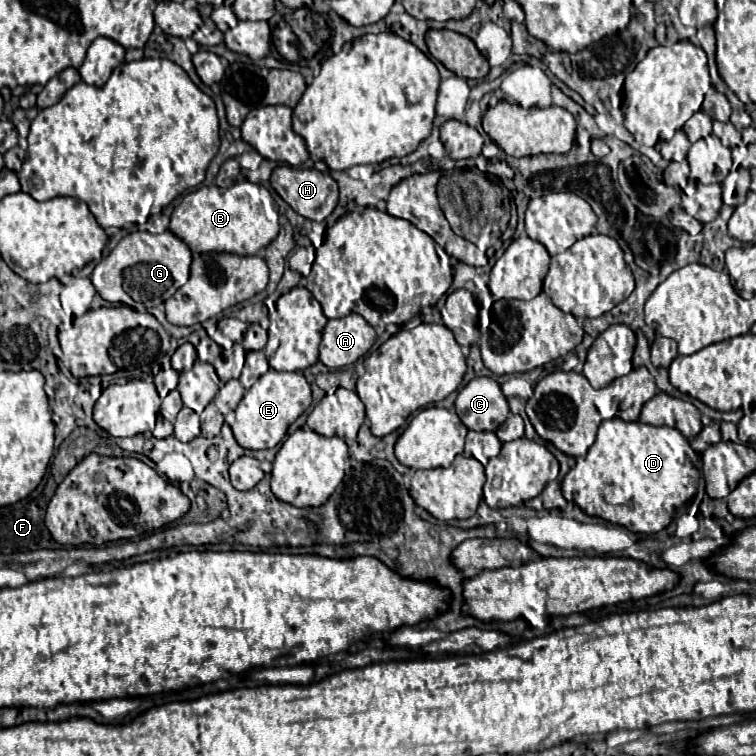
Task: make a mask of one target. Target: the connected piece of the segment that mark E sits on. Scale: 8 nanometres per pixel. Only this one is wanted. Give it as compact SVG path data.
M269 370L263 374L241 398L239 406L235 408L235 424L233 436L239 442L239 446L247 450L265 450L277 446L283 436L287 434L287 428L311 406L311 388L301 372L277 372Z

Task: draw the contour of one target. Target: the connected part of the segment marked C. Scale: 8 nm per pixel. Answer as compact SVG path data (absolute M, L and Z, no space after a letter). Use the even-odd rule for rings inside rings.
M473 378L455 400L455 410L469 430L497 430L509 416L509 404L501 386L489 378Z

